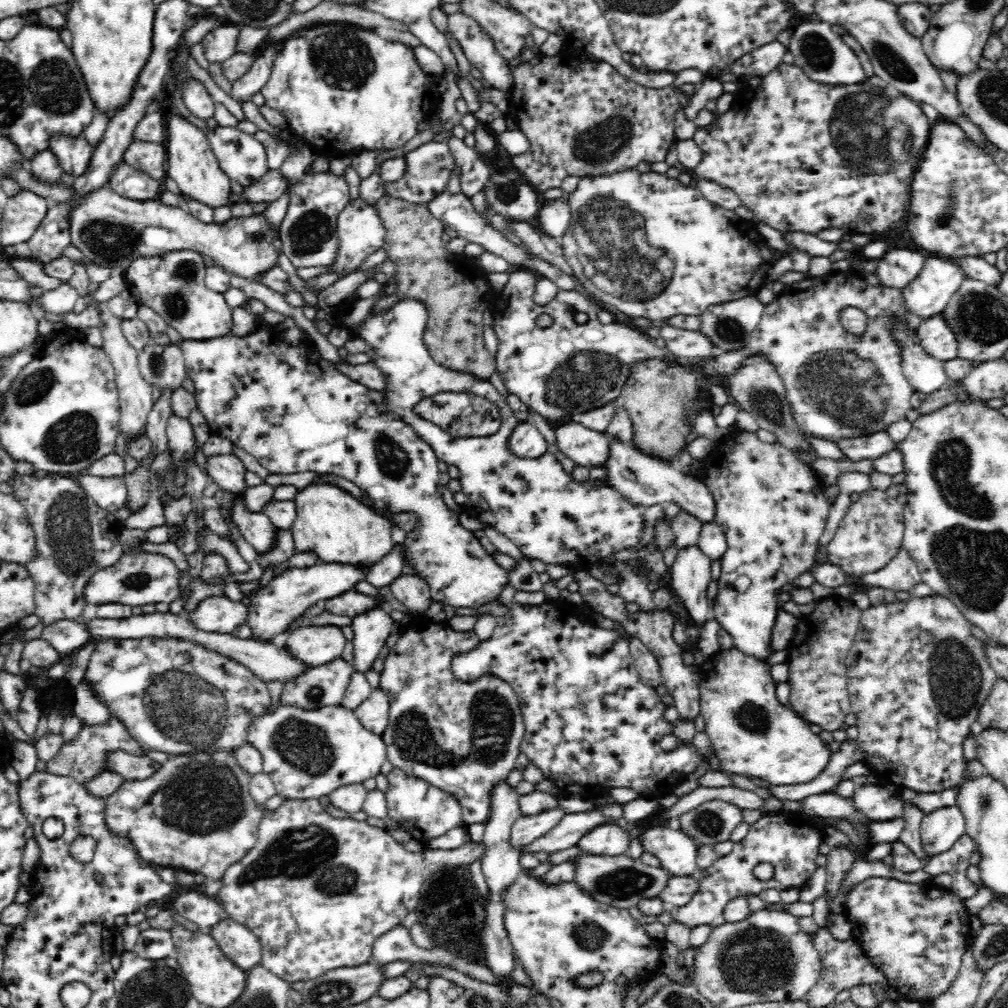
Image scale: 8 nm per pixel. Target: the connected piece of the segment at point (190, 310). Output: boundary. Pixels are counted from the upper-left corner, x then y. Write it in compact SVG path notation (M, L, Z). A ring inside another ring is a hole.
M194 250L168 251L161 255L135 258L125 269L127 290L136 299L138 304L143 304L157 312L172 328L175 328L184 340L212 340L230 334L232 330L232 310L226 303L223 293L210 290L205 284L206 263L202 255Z

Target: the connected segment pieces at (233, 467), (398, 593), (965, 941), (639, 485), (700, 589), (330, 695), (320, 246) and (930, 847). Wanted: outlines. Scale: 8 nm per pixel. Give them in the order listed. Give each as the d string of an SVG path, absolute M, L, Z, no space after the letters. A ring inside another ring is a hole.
M218 454L218 456L208 456L206 474L211 476L222 491L232 492L235 495L242 495L248 490L248 485L244 481L246 467L239 457L234 454Z
M402 574L389 584L396 599L400 600L411 612L413 618L426 611L433 602L428 583L418 575Z
M882 877L862 880L846 898L844 914L852 925L856 941L870 962L888 979L900 997L919 1003L932 1003L934 998L952 986L961 969L964 953L970 948L970 916L964 902L956 895L933 882L908 883Z
M606 433L606 437L608 437L608 443L610 443L610 452L608 452L608 462L606 462L605 469L607 470L607 484L614 487L624 498L628 499L628 502L631 502L632 504L635 504L636 506L642 506L644 508L648 506L654 506L654 504L663 505L668 502L676 502L678 506L680 506L681 509L684 509L684 511L690 513L690 515L698 518L698 520L702 521L703 523L706 522L715 522L714 516L716 516L716 501L714 501L714 495L712 495L712 491L708 489L708 487L703 483L702 479L696 479L692 475L685 475L681 471L678 471L678 467L674 467L674 464L670 462L664 462L663 460L660 460L656 457L652 457L650 455L646 455L642 452L640 452L637 448L632 446L631 443L622 442L621 440L618 440L614 436L609 436L609 434Z
M696 544L678 549L677 557L670 566L671 592L679 596L698 627L715 616L715 609L706 595L711 581L710 562L711 558Z
M344 658L310 667L302 676L284 684L282 703L306 710L321 706L340 706L348 689L354 667Z
M327 172L306 173L290 190L288 212L279 228L284 254L294 267L327 267L337 257L337 218L346 208L349 198L348 182L343 176Z
M956 805L925 814L920 826L923 850L932 857L949 851L965 834L964 823L964 815Z

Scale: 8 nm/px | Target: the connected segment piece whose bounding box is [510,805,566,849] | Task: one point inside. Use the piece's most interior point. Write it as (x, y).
(525, 829)

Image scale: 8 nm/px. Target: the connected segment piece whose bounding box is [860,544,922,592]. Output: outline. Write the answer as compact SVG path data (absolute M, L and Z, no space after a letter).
M902 544L896 556L886 566L880 567L880 570L863 574L860 582L864 586L869 586L870 589L887 588L894 592L900 592L900 590L908 592L910 588L920 584L922 579L918 565Z

